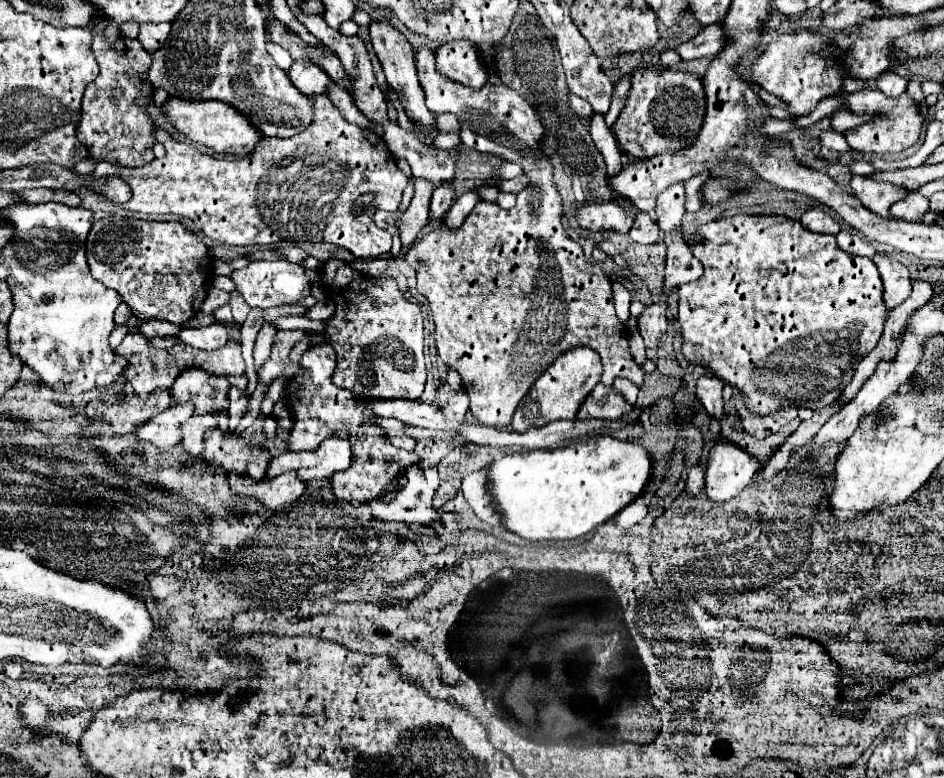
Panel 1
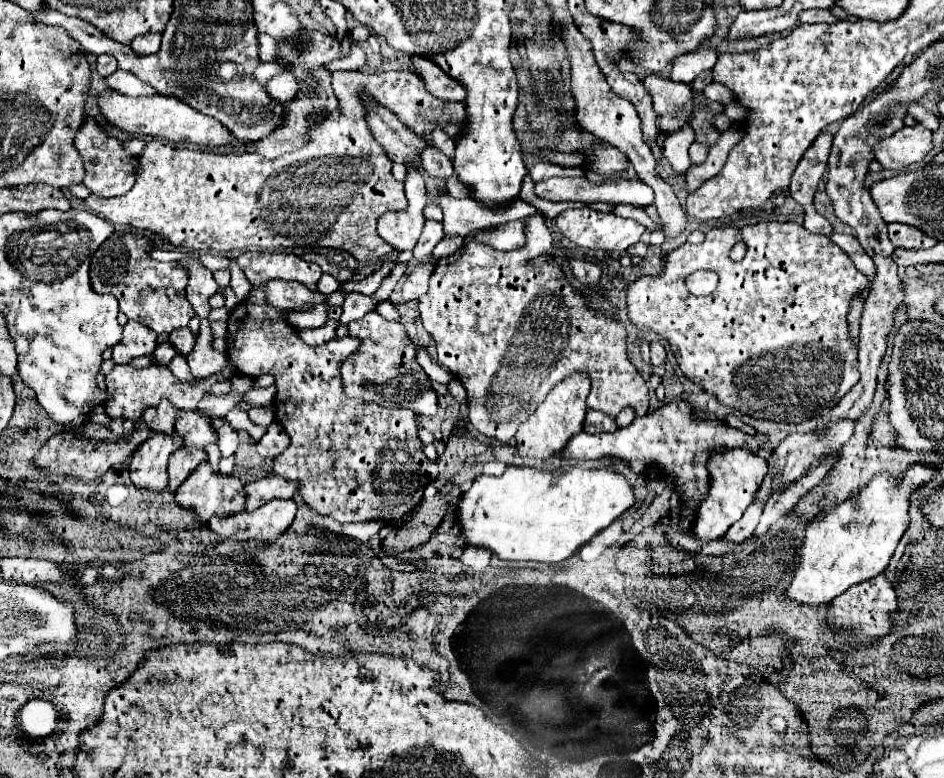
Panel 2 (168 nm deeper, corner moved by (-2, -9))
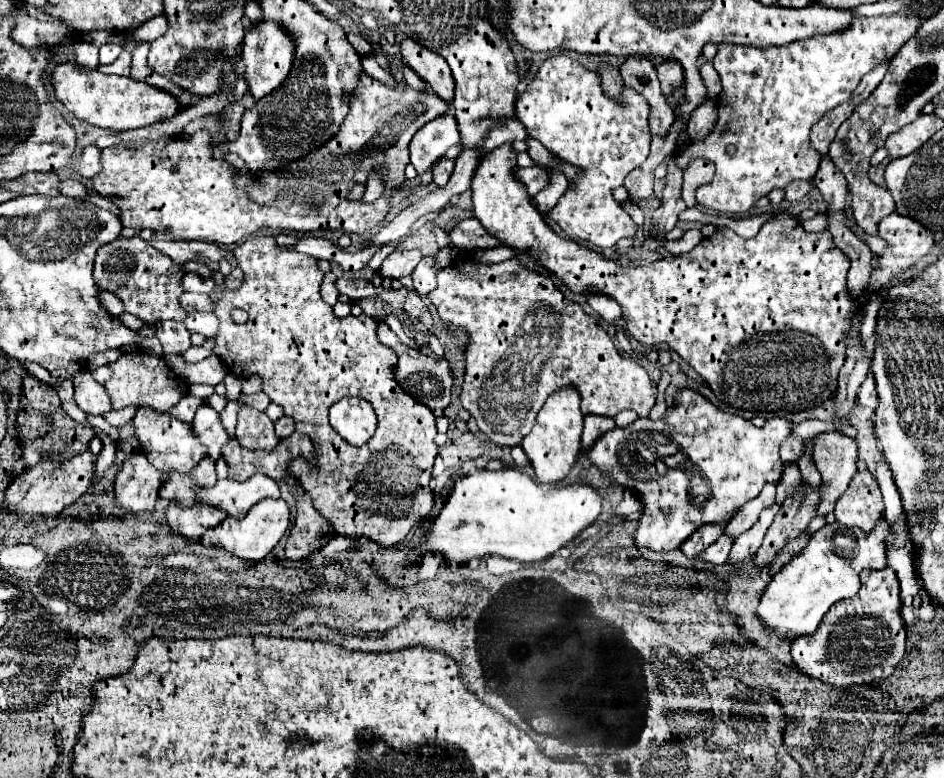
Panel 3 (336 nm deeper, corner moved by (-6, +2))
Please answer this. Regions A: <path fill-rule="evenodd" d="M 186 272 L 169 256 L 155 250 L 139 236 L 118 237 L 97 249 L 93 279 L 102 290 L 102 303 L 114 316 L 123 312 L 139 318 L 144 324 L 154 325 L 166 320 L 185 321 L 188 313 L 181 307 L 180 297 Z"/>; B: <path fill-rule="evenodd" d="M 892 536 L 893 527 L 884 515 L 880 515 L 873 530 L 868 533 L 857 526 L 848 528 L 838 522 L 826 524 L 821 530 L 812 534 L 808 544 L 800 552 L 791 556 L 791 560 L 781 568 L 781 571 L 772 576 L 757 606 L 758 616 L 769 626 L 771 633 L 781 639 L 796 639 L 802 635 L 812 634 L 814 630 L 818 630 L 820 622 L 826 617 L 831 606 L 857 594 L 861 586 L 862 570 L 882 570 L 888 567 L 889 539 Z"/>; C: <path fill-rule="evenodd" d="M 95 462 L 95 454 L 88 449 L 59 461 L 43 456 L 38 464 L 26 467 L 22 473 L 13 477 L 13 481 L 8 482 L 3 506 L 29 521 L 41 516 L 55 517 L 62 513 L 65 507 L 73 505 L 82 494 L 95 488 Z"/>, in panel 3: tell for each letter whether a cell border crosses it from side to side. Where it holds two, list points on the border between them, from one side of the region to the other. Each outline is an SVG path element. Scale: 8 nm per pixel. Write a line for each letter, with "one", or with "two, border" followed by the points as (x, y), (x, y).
A: two, border (102, 291), (105, 290), (113, 293), (122, 302), (125, 311)
B: one
C: one

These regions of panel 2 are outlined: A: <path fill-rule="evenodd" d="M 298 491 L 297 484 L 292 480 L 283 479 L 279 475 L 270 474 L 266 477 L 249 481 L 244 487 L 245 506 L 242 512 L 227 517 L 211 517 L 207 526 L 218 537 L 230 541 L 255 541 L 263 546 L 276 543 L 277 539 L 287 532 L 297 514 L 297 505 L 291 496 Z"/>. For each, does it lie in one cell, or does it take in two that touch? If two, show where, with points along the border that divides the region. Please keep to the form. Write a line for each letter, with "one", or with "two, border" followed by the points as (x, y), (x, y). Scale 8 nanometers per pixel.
A: two, border (290, 499), (276, 498), (250, 511), (242, 512)

